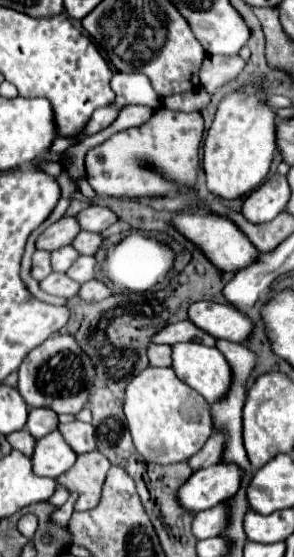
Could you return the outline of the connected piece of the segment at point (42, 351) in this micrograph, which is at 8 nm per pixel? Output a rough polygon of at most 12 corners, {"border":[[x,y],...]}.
{"border":[[56,335],[26,355],[18,391],[28,407],[76,415],[92,361]]}

